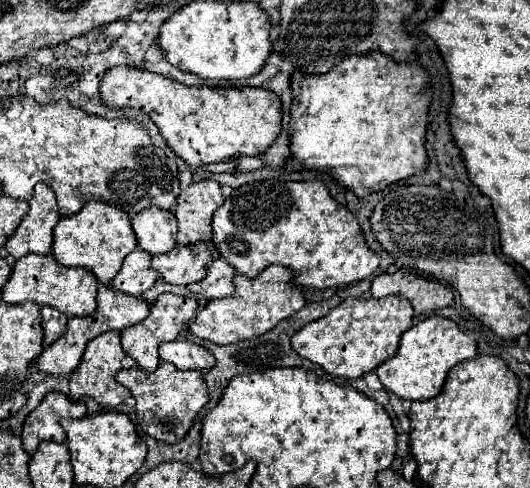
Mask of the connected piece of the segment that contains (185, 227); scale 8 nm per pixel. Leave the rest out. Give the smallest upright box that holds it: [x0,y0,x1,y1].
[178,180,224,244]

